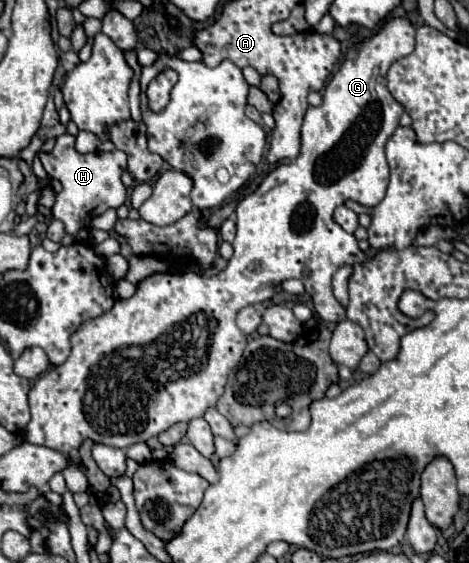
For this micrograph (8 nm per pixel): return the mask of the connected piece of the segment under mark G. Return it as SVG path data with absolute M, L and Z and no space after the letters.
M389 19L383 29L373 35L369 41L361 43L361 45L353 45L343 61L343 65L339 67L339 71L331 77L331 81L327 83L325 91L323 91L323 105L313 109L309 107L305 119L303 119L303 127L301 127L301 153L299 157L293 161L293 163L279 164L277 169L273 173L269 173L263 183L259 185L259 189L255 193L251 193L249 197L245 197L237 209L235 209L235 215L237 215L237 235L235 235L235 241L233 241L233 257L229 259L227 267L213 275L213 277L201 277L197 275L195 271L185 271L185 273L155 273L147 279L143 279L139 285L137 285L137 293L129 299L119 299L111 311L103 313L101 317L95 317L87 323L83 323L71 337L71 355L69 359L59 365L59 367L53 367L51 371L43 373L41 377L37 377L37 381L33 383L31 391L29 391L29 405L31 405L31 421L23 433L23 439L33 443L33 445L43 445L43 447L51 447L55 451L61 451L65 455L75 455L75 451L79 449L79 445L85 441L85 439L91 439L95 443L103 443L103 445L109 445L109 447L117 447L117 449L127 449L135 443L141 443L141 441L147 441L149 437L155 437L159 433L163 433L165 429L169 429L171 425L179 423L179 421L191 421L195 417L203 417L205 409L207 407L215 407L217 399L223 395L223 387L227 383L227 377L231 373L231 369L239 363L243 351L245 351L245 345L247 345L247 339L243 335L243 331L239 331L239 327L235 325L235 317L237 313L243 309L243 307L249 307L249 305L255 305L255 303L263 303L267 299L271 299L275 295L275 287L287 279L299 279L303 285L305 285L305 291L311 295L313 299L313 307L317 311L317 315L327 321L327 323L341 323L345 321L345 309L339 305L339 301L335 299L333 295L333 289L331 289L331 279L333 279L333 273L343 267L343 265L353 265L353 263L361 263L367 259L367 255L359 249L357 245L357 239L355 235L351 233L345 233L345 229L339 229L339 225L333 221L333 211L343 205L347 199L353 199L365 207L375 207L383 195L385 195L385 189L387 189L387 183L389 183L389 165L387 165L387 159L385 159L385 143L387 139L393 135L393 131L397 129L399 125L399 117L401 113L405 111L401 103L397 103L393 99L393 95L389 93L387 89L387 71L389 67L409 55L411 51L415 49L415 27L407 21L407 19Z

